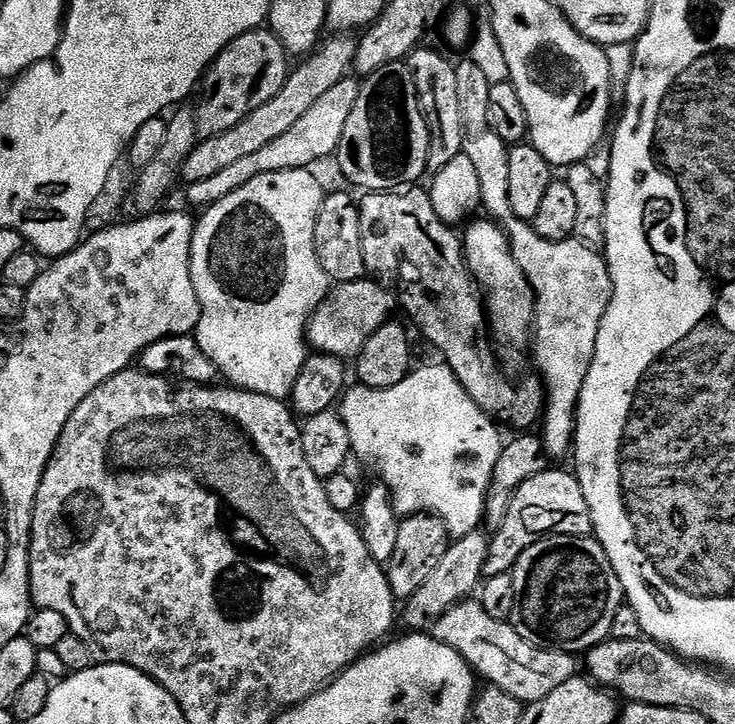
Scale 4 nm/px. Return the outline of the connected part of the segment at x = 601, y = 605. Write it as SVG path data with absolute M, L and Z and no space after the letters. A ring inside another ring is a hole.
M549 534L536 543L531 544L522 554L522 558L518 558L518 562L511 570L512 581L514 582L514 598L518 609L519 627L527 633L528 641L535 645L546 648L558 648L562 652L570 652L573 654L587 653L589 648L598 646L602 641L609 639L612 635L612 627L614 626L614 614L618 614L620 605L625 603L626 597L624 587L618 578L618 574L614 570L614 566L610 566L610 558L606 554L604 547L596 541L592 536L561 536L559 534Z

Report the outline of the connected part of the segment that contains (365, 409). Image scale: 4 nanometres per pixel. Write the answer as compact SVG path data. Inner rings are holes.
M443 362L428 364L425 368L413 367L412 373L393 388L355 387L349 387L338 404L346 430L350 430L352 456L376 468L384 479L381 480L383 487L388 489L397 517L414 516L418 512L438 516L452 538L477 531L484 518L487 490L502 449L497 421L472 401Z

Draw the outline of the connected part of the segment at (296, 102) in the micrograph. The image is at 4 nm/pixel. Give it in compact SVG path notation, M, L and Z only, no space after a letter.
M334 34L328 39L325 39L307 59L297 63L300 64L297 68L295 65L289 71L282 90L278 90L278 94L274 94L270 102L258 106L258 110L242 118L238 126L230 126L226 134L205 136L197 143L196 149L184 164L182 173L183 179L186 178L189 185L203 182L206 178L221 173L222 170L227 169L241 158L249 157L250 154L264 149L274 139L281 137L286 130L290 129L290 126L300 121L301 117L305 116L306 110L309 110L318 98L324 97L329 89L333 89L338 82L350 76L356 62L357 37L352 34Z

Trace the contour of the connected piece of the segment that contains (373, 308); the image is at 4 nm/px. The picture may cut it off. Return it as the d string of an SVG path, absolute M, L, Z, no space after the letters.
M365 278L333 287L328 297L316 307L306 329L306 340L316 352L339 356L348 362L359 356L366 342L384 324L393 319L394 297L375 279Z

